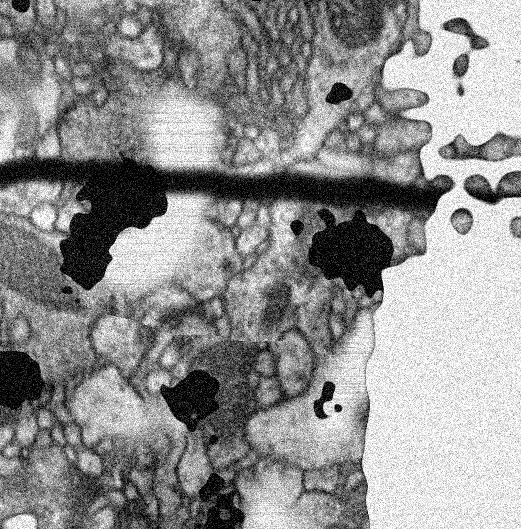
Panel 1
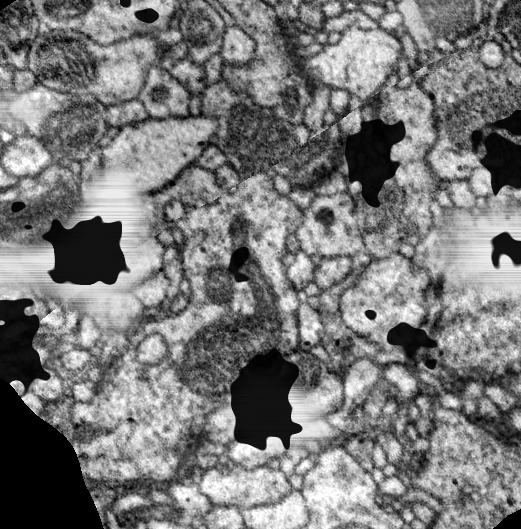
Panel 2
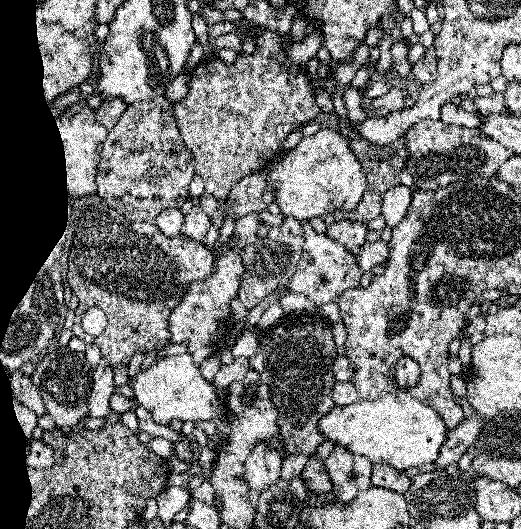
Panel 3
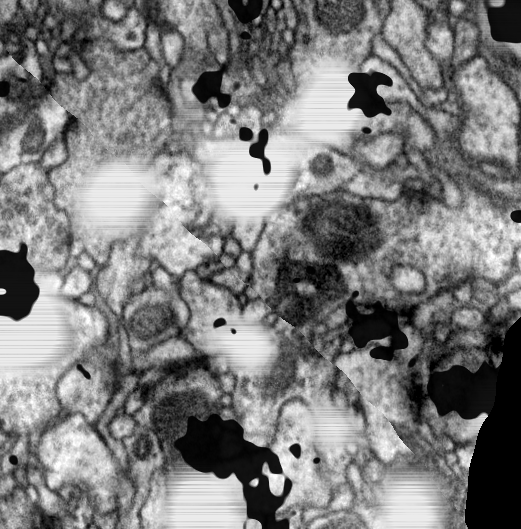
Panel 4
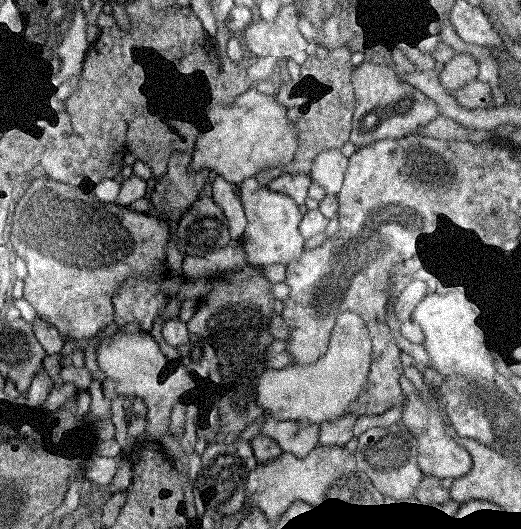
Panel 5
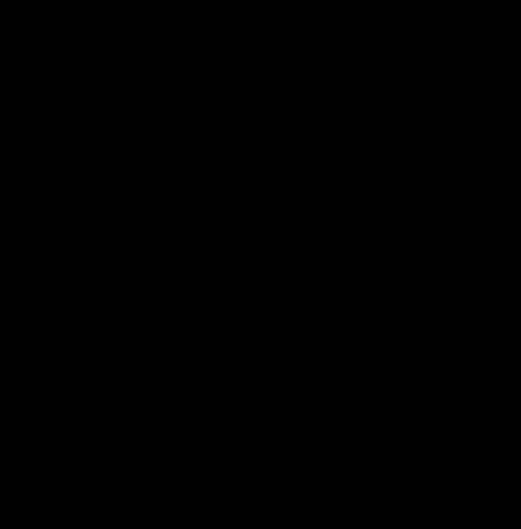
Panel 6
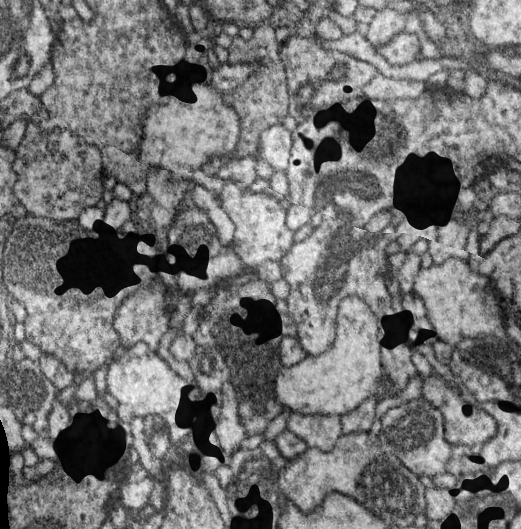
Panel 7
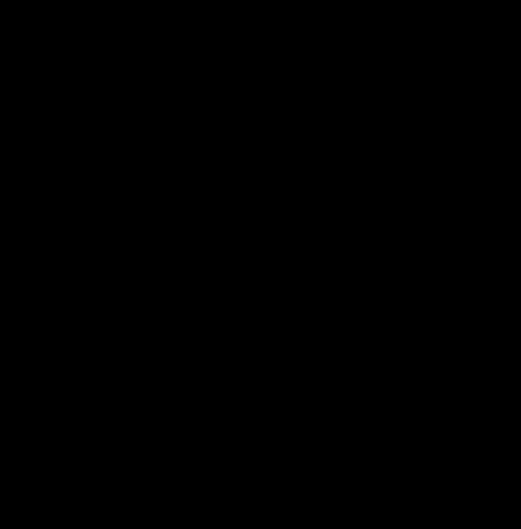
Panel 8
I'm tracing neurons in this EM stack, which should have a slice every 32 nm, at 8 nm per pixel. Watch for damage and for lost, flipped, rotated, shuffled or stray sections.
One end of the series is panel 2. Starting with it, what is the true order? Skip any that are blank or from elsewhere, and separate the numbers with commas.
2, 3, 1, 4, 7, 5

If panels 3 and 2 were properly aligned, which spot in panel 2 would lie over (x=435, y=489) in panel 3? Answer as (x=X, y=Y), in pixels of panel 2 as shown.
(x=84, y=130)

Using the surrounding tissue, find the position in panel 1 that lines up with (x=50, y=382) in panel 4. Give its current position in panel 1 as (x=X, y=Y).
(x=84, y=330)

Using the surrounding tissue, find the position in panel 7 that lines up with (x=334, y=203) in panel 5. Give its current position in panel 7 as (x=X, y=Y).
(x=284, y=180)

